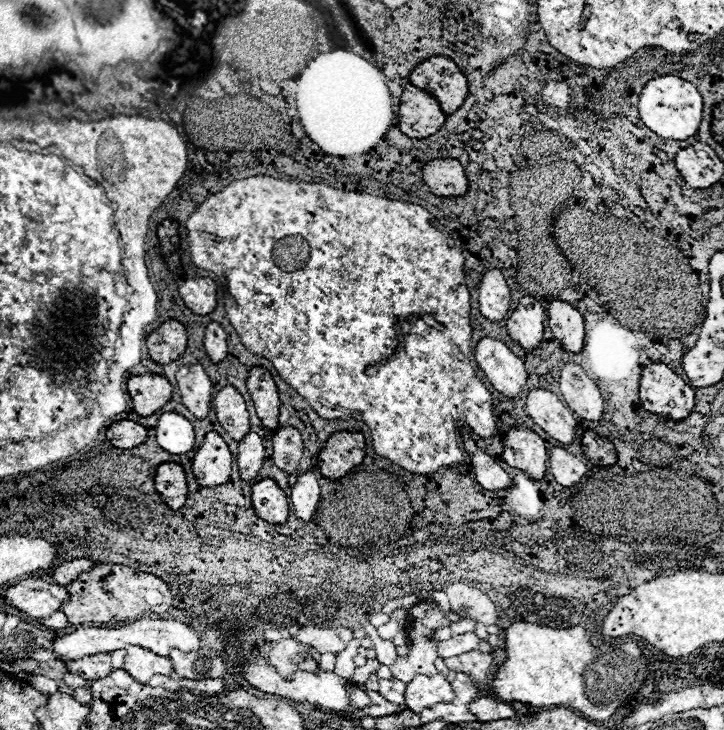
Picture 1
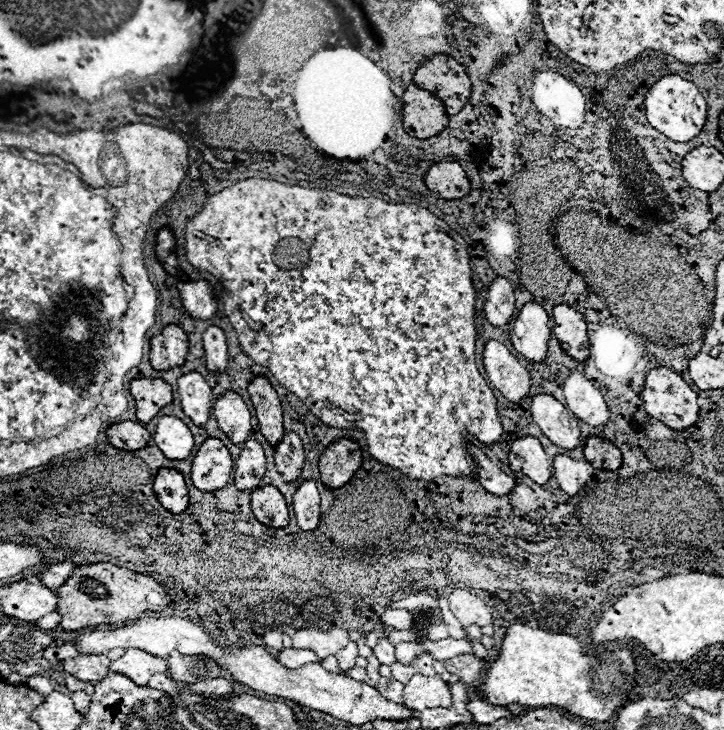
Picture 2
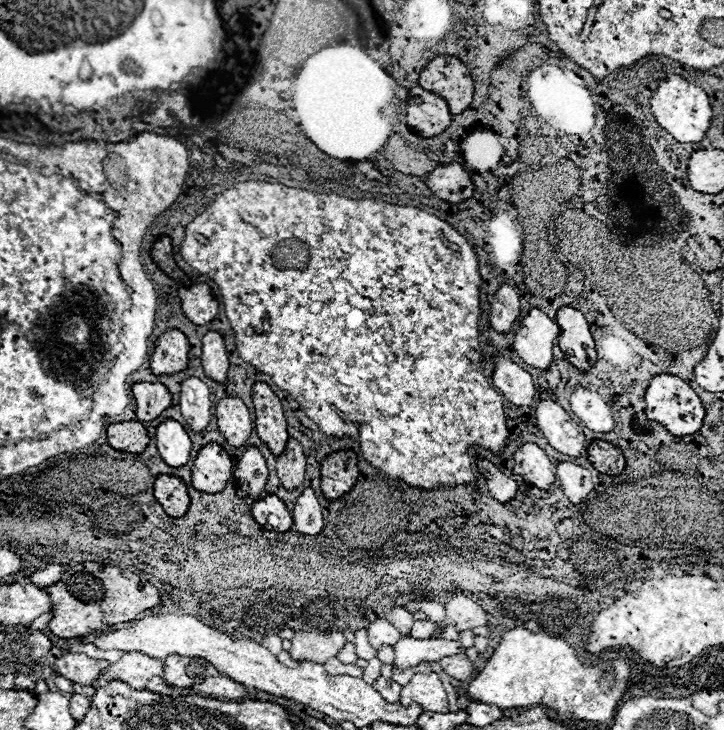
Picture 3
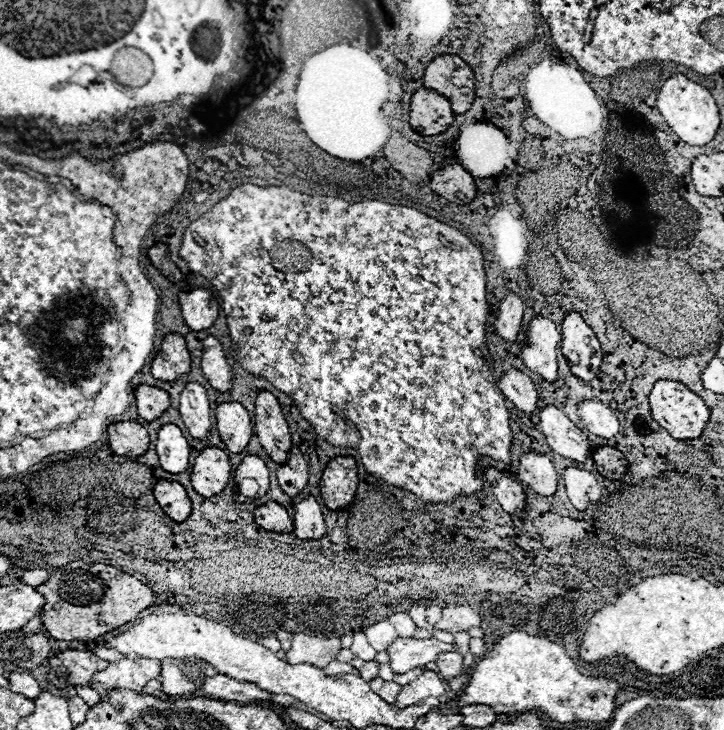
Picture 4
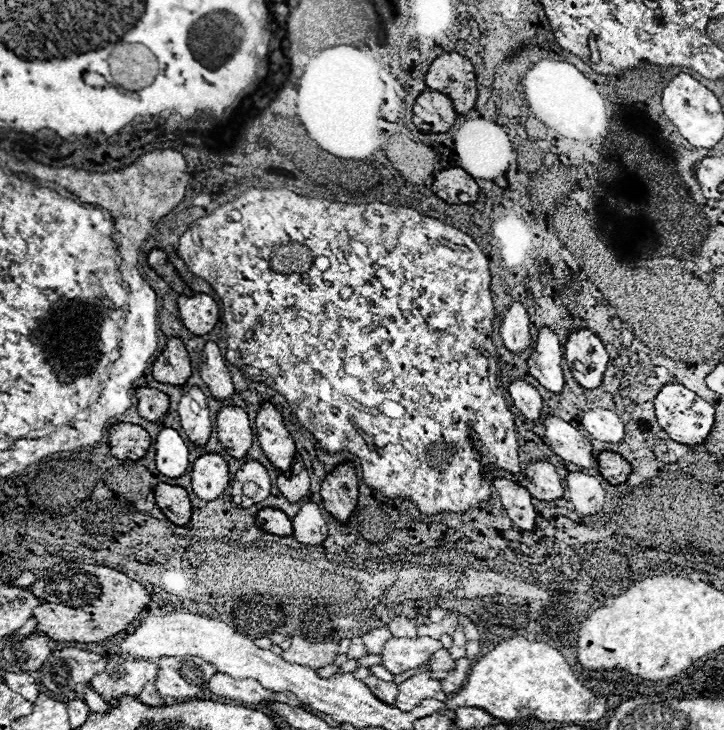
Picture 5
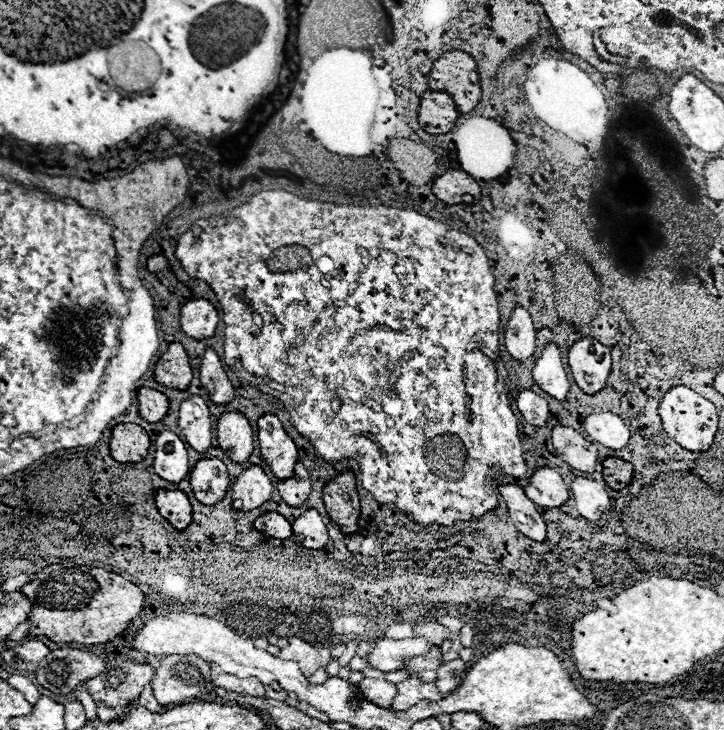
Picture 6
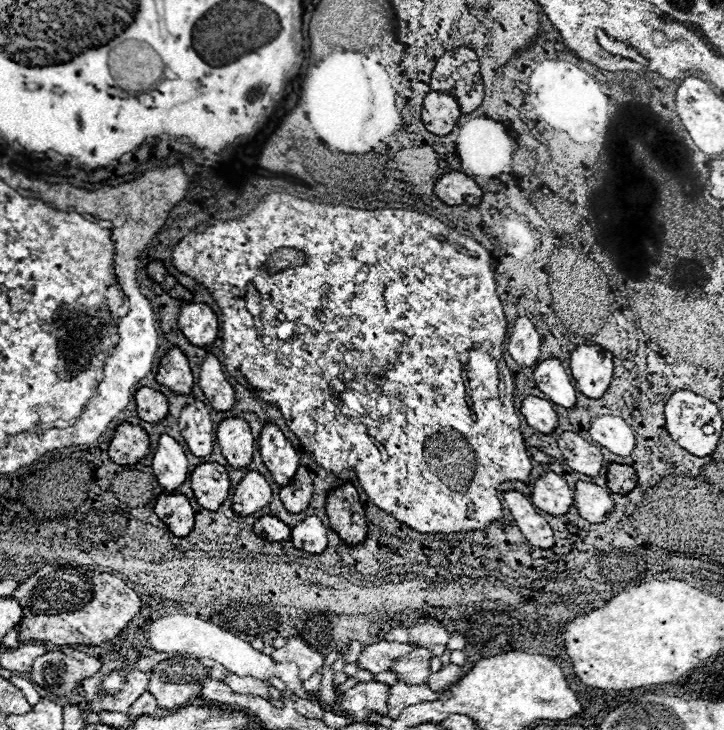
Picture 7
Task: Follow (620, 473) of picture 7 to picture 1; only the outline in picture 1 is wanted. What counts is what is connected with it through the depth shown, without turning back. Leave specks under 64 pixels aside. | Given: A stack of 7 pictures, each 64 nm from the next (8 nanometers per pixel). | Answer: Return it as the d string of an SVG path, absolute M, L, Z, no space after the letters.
M586 430L582 436L582 452L594 466L614 466L618 462L614 444L592 430Z

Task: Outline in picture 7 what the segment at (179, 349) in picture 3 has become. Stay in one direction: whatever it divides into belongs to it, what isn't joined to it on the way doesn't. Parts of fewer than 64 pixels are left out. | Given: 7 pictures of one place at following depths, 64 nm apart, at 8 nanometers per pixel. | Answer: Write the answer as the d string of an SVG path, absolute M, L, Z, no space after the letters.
M178 348L168 350L168 354L158 364L156 380L162 386L168 386L174 394L190 394L194 376L192 376L186 354L180 352Z

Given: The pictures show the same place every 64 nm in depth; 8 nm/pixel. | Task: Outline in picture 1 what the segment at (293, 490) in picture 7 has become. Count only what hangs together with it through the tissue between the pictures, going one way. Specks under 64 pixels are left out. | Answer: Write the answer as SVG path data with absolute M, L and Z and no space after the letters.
M286 426L280 428L272 436L272 448L274 448L274 462L280 470L286 474L294 474L298 470L298 464L302 460L302 436L296 428Z

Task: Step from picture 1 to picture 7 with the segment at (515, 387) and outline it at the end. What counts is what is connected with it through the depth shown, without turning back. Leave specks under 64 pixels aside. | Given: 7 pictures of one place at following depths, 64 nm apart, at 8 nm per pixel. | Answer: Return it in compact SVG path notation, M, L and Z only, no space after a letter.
M528 396L522 400L522 408L520 412L524 414L526 422L542 432L542 434L552 434L554 428L558 426L558 416L554 412L552 402L544 400L544 398L536 398L536 396Z

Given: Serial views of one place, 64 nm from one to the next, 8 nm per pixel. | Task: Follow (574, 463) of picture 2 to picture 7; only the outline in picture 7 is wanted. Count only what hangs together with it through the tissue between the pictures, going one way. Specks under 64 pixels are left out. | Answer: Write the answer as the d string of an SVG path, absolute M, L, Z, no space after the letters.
M592 482L576 484L574 502L576 502L578 514L590 524L604 522L610 516L610 512L614 510L614 500L610 498L610 492Z

